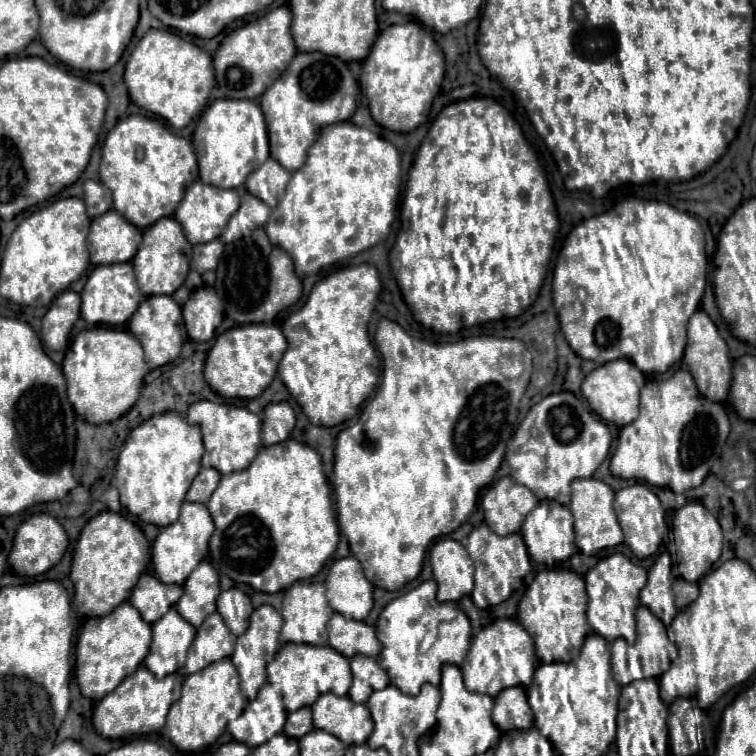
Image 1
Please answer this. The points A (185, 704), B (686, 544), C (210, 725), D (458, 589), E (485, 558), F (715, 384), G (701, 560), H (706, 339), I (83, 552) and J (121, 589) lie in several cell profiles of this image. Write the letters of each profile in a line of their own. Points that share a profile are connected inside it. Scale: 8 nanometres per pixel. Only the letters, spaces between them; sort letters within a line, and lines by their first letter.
A C
B G
D
E
F H
I J

